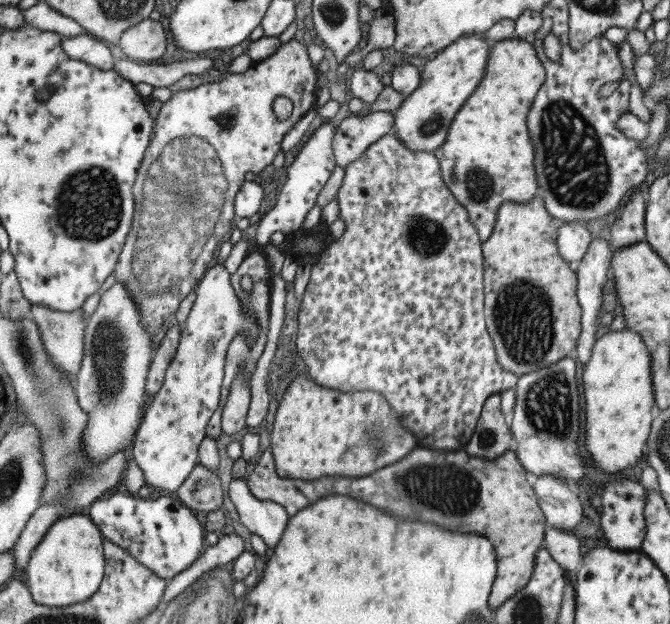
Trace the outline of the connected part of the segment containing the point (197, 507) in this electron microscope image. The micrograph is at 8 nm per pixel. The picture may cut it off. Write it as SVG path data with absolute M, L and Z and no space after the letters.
M199 460L176 492L180 502L193 512L208 513L224 507L224 488L217 472Z

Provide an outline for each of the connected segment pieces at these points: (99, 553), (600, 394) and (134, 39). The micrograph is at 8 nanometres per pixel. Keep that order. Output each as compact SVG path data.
M85 512L58 519L36 546L25 571L26 584L35 604L68 607L88 601L104 578L102 533Z
M632 329L616 330L604 334L594 342L590 360L586 362L582 374L584 398L586 399L586 448L590 452L594 466L604 473L617 474L618 471L634 465L648 448L647 438L650 434L654 387L652 386L652 357L648 346L640 334Z
M146 19L126 30L118 44L130 60L153 62L166 54L168 34L160 22Z

